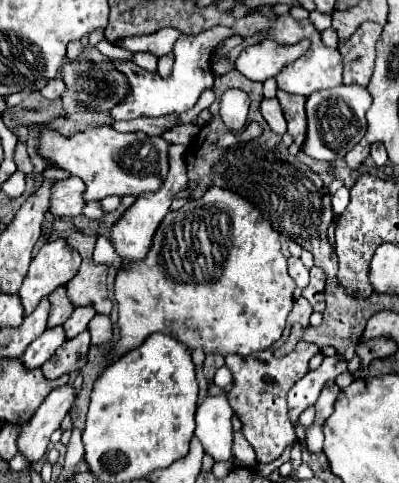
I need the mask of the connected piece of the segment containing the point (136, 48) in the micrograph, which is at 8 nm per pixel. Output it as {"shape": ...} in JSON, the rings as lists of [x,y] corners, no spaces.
{"shape":[[[161,29],[157,33],[151,35],[141,35],[141,37],[131,37],[131,39],[123,39],[119,41],[119,47],[129,49],[131,53],[153,53],[155,57],[163,57],[167,53],[171,53],[175,41],[181,37],[179,31],[175,29]]]}

